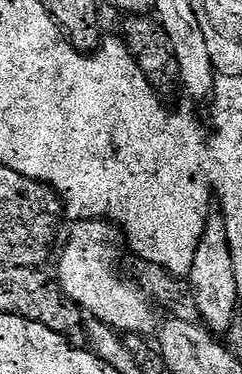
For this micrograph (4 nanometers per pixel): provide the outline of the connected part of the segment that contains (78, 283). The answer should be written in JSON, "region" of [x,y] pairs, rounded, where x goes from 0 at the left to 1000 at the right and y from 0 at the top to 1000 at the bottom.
{"region":[[[335,586],[293,604],[281,652],[248,682],[248,770],[322,813],[351,845],[430,861],[483,890],[612,901],[632,882],[632,893],[653,874],[628,856],[632,813],[479,727],[496,660],[504,671],[504,628],[479,599],[442,586]]]}

